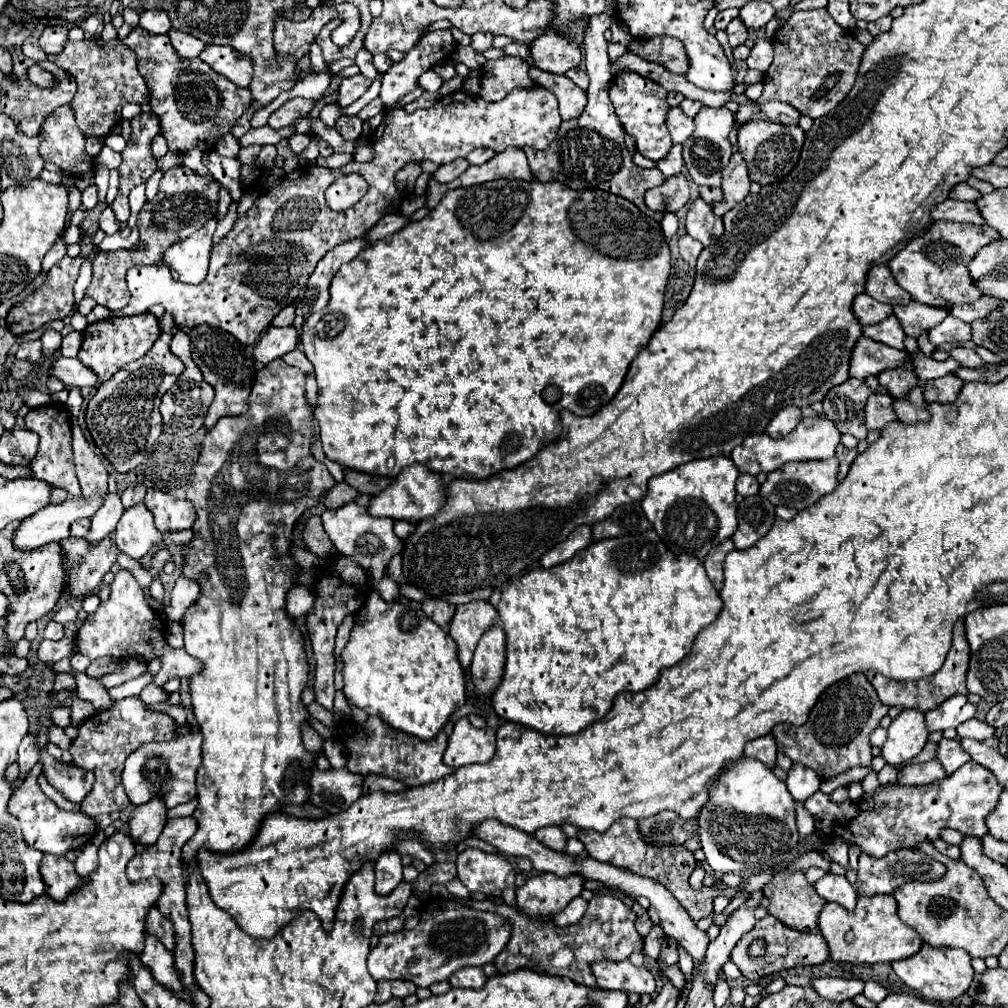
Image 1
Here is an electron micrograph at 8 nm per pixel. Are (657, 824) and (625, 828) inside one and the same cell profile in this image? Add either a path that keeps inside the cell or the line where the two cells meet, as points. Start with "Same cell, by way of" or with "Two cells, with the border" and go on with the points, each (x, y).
Two cells, with the border (637, 820), (638, 831), (640, 832), (640, 835), (642, 835), (644, 841), (647, 844), (652, 844), (656, 847), (669, 847), (672, 845), (684, 846)

